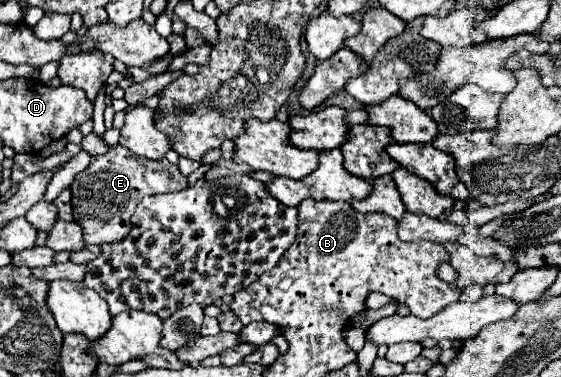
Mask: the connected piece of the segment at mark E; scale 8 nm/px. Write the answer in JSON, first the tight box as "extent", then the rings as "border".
{"extent":[70,144,186,244],"border":[[[118,144],[102,156],[92,156],[90,166],[74,176],[70,184],[74,222],[80,224],[80,228],[84,230],[86,244],[120,242],[128,236],[130,216],[134,214],[134,208],[144,196],[178,192],[186,186],[186,176],[182,176],[178,166],[170,164],[166,158],[148,160],[132,154],[128,148]]]}

